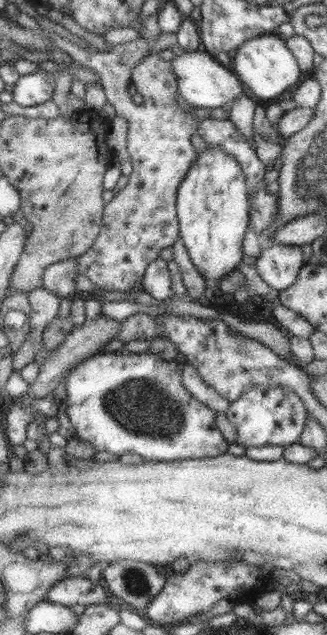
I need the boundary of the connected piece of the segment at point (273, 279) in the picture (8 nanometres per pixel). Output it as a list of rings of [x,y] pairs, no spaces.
[[[271,244],[261,248],[253,267],[270,288],[281,291],[296,280],[298,271],[304,264],[300,247]]]

